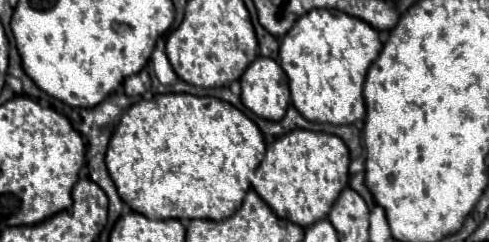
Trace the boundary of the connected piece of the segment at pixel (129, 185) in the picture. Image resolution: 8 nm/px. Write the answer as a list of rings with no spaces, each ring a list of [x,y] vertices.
[[[166,93],[166,95],[154,95],[150,101],[142,99],[142,101],[134,103],[122,115],[122,119],[120,119],[118,127],[114,129],[114,135],[110,139],[108,151],[106,151],[106,167],[110,171],[112,181],[116,183],[120,197],[132,207],[132,211],[142,213],[148,219],[180,219],[180,221],[212,219],[212,221],[220,221],[220,219],[230,217],[242,205],[242,199],[250,189],[250,175],[256,171],[256,167],[264,159],[264,151],[266,151],[266,143],[264,143],[264,137],[262,137],[258,125],[252,119],[248,119],[234,105],[230,105],[222,99],[216,99],[216,97],[196,97],[196,95],[188,95],[188,93]]]

